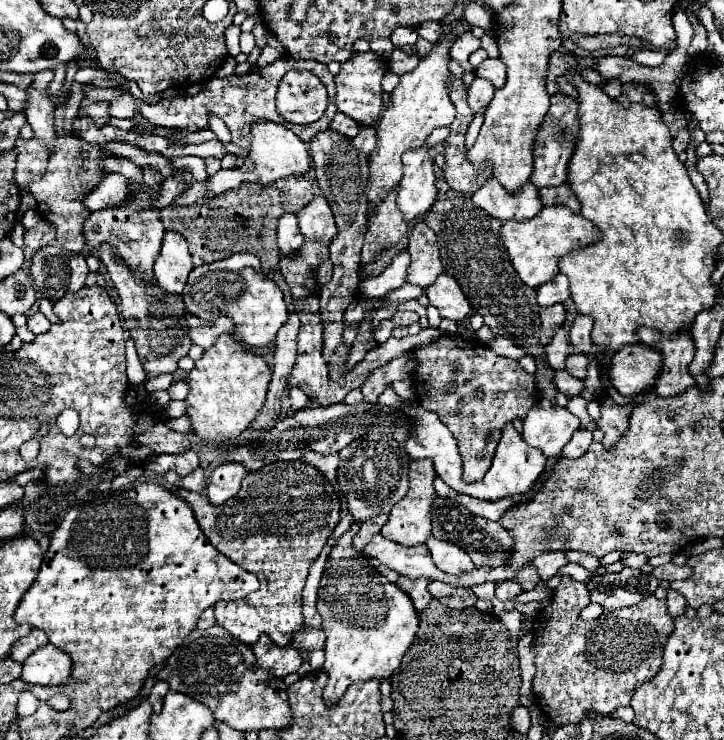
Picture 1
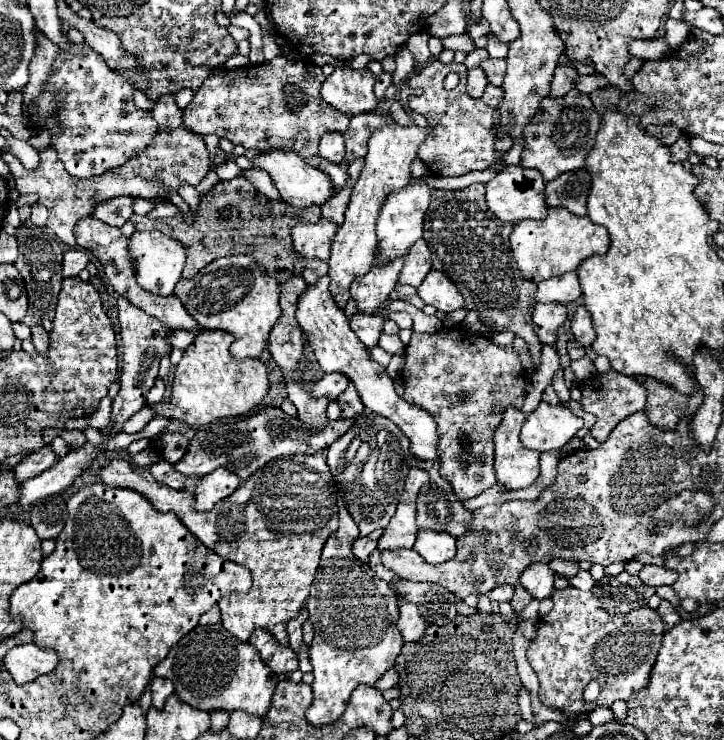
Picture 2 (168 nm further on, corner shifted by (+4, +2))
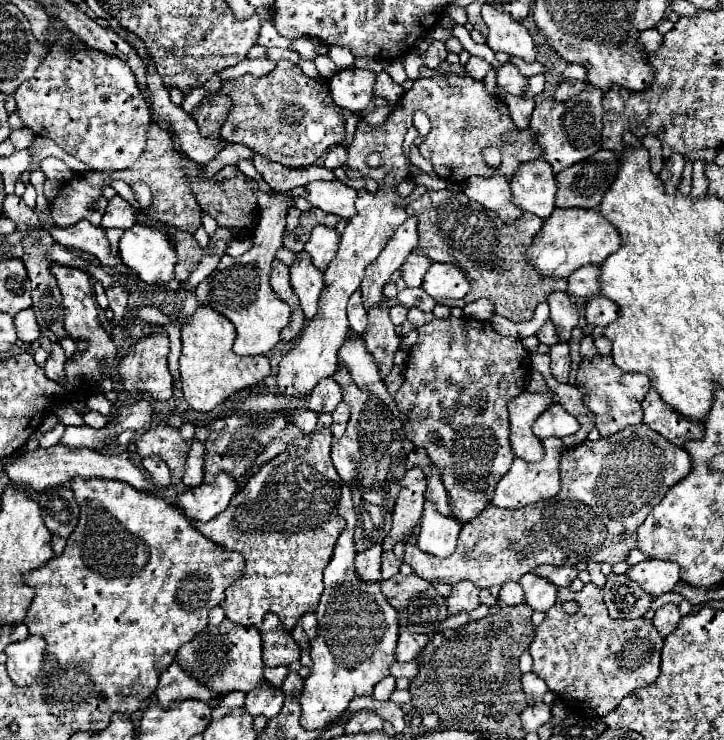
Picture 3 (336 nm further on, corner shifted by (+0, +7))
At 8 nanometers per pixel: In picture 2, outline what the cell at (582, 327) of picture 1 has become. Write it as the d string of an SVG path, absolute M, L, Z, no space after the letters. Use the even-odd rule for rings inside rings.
M579 306L577 312L571 318L571 332L575 336L575 340L581 346L591 346L595 340L595 330L593 330L593 322L591 322L591 314L585 306Z

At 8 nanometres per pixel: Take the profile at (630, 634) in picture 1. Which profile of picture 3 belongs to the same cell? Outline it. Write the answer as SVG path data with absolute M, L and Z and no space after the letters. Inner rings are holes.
M587 583L579 593L569 587L557 591L557 603L547 611L543 623L537 627L529 651L533 657L533 673L541 677L553 693L567 701L585 705L589 715L601 717L613 711L631 691L657 679L663 641L661 633L657 633L645 617L609 617L601 589ZM567 601L575 601L579 611L573 615L565 613L563 605Z

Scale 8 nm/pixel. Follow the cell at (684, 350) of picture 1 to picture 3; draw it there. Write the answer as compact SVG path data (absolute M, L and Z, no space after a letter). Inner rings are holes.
M651 387L647 397L643 399L643 423L647 423L653 431L661 433L675 445L683 445L689 439L701 439L703 437L703 423L695 421L685 421L675 409L669 409L665 401L659 399L661 395Z

